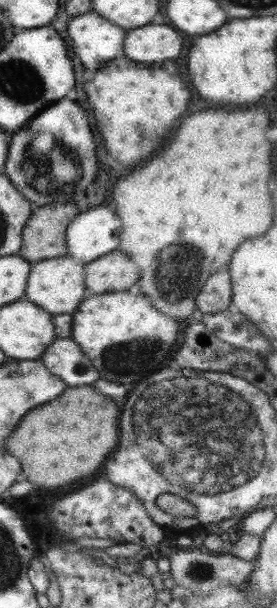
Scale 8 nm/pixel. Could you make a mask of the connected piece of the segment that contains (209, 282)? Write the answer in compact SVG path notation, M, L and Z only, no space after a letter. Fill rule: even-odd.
M229 269L209 275L201 286L195 300L195 307L201 313L217 313L228 309L231 305L231 286L229 283Z

